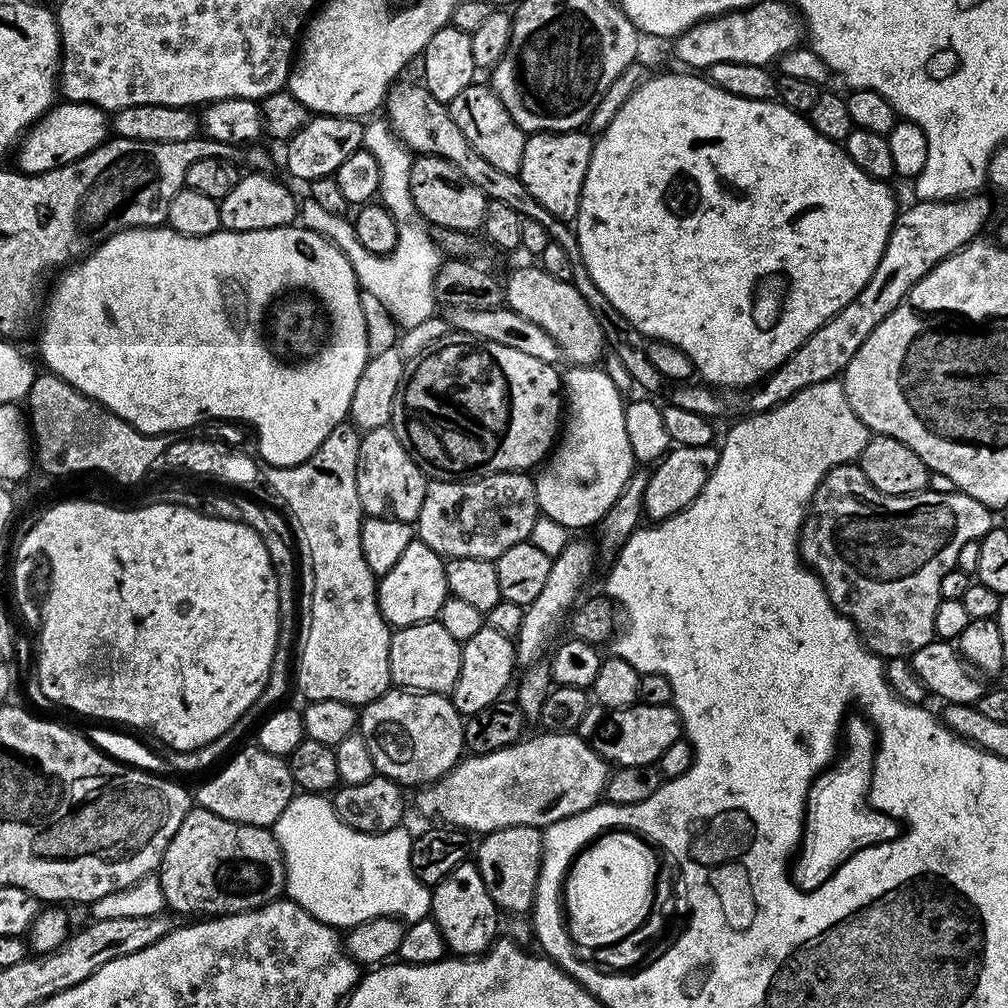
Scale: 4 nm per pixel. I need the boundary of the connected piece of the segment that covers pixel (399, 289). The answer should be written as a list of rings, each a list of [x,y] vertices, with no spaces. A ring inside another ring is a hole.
[[[400,194],[394,203],[394,215],[396,223],[400,225],[398,246],[393,252],[379,256],[358,242],[358,234],[351,219],[329,214],[327,210],[322,210],[322,206],[311,202],[301,203],[298,208],[298,220],[303,227],[324,236],[338,250],[342,250],[361,289],[376,295],[401,329],[416,328],[419,324],[426,323],[431,318],[432,311],[438,308],[434,282],[442,263],[442,252],[433,233],[428,233],[429,229],[421,223],[422,217],[409,196]]]

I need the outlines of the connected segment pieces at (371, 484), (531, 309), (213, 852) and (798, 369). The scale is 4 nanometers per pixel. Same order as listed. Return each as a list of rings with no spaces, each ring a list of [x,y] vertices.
[[[392,427],[379,428],[363,433],[358,450],[356,467],[358,502],[365,517],[381,516],[412,524],[422,510],[422,498],[426,498],[430,480],[410,458],[406,446],[398,442],[398,434]]]
[[[539,266],[520,268],[508,276],[504,288],[507,307],[514,309],[522,318],[530,318],[559,346],[563,359],[572,366],[592,366],[600,355],[605,354],[606,345],[602,330],[594,318],[593,311],[586,306],[585,299],[578,294],[575,286],[567,280],[550,278]]]
[[[199,806],[189,807],[178,834],[170,838],[158,875],[165,905],[181,917],[188,916],[184,918],[253,912],[286,892],[284,855],[268,828],[239,824]]]
[[[984,194],[962,196],[954,200],[917,199],[915,203],[905,212],[904,209],[897,211],[886,250],[882,250],[882,258],[878,266],[874,266],[874,274],[863,290],[842,311],[834,314],[834,318],[810,334],[808,341],[794,350],[781,368],[774,369],[747,393],[749,413],[768,412],[818,382],[837,379],[850,358],[858,354],[862,342],[870,338],[874,326],[878,326],[878,322],[886,319],[898,307],[908,291],[934,265],[941,264],[948,256],[973,243],[979,237],[976,235],[983,230],[984,223],[992,216],[992,204]]]

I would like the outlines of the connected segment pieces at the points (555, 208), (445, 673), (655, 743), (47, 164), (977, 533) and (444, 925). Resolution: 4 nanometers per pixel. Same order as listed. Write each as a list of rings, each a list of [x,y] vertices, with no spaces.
[[[587,131],[533,132],[525,139],[522,166],[518,177],[530,192],[554,216],[575,221],[582,194],[582,182],[592,157],[593,137]]]
[[[436,620],[395,629],[390,642],[392,684],[400,690],[451,693],[454,682],[458,682],[460,646],[461,641],[450,638],[446,626]]]
[[[634,703],[628,708],[614,708],[605,715],[596,729],[596,735],[590,743],[598,755],[607,760],[609,765],[625,768],[626,766],[642,766],[656,764],[662,754],[675,740],[681,739],[682,725],[680,713],[672,704],[666,706],[650,706]]]
[[[56,102],[24,133],[14,152],[15,167],[27,176],[58,170],[58,166],[78,162],[78,158],[90,154],[109,136],[110,120],[103,108],[95,108],[92,104]]]
[[[853,462],[850,464],[839,464],[836,468],[831,468],[822,478],[822,482],[818,487],[814,490],[814,494],[812,495],[812,502],[808,505],[806,509],[806,515],[804,517],[804,525],[800,528],[800,558],[804,561],[807,567],[811,568],[813,572],[819,576],[822,583],[824,583],[824,589],[826,590],[826,594],[830,598],[830,602],[839,610],[839,612],[844,615],[847,623],[849,625],[856,627],[856,632],[858,635],[864,639],[863,647],[867,649],[867,651],[873,652],[877,657],[880,658],[891,658],[894,656],[902,656],[905,658],[911,657],[912,652],[914,650],[922,650],[922,646],[926,646],[926,642],[930,642],[931,640],[937,639],[936,631],[934,630],[934,614],[938,610],[938,606],[940,605],[940,591],[942,590],[942,578],[946,574],[950,574],[956,568],[956,563],[958,562],[958,550],[962,550],[962,546],[966,546],[966,542],[974,542],[975,540],[980,541],[981,538],[987,532],[994,527],[994,520],[992,520],[992,516],[994,516],[993,509],[987,508],[985,504],[982,502],[978,502],[974,498],[970,498],[967,494],[959,490],[947,490],[948,492],[932,492],[933,490],[925,490],[923,492],[915,492],[914,494],[910,494],[909,496],[887,496],[886,494],[882,494],[878,490],[874,490],[874,486],[870,486],[870,482],[866,482],[866,474],[862,474],[862,470],[860,469],[859,463]]]
[[[465,862],[458,865],[442,882],[432,888],[432,911],[431,919],[435,920],[437,926],[442,930],[442,938],[448,944],[449,953],[460,958],[469,956],[482,956],[492,947],[497,939],[496,915],[498,909],[494,898],[490,898],[490,890],[486,890],[486,882],[482,882],[482,874],[477,870],[475,863]]]

